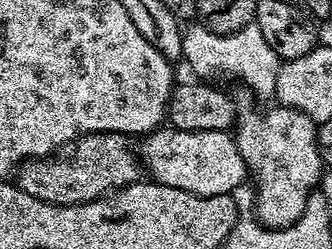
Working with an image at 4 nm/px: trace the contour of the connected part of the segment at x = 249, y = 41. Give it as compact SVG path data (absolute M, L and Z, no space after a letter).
M254 22L247 24L234 34L214 34L209 28L195 26L184 32L183 63L192 67L193 77L212 78L208 76L233 76L241 80L252 92L275 93L276 79L282 63L278 54L270 50L270 42L262 38L262 30Z

